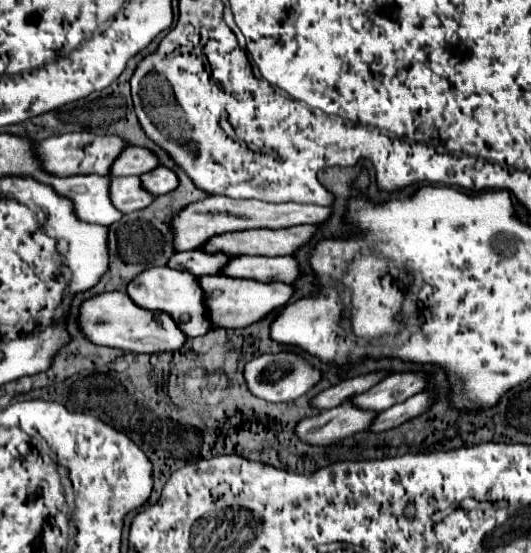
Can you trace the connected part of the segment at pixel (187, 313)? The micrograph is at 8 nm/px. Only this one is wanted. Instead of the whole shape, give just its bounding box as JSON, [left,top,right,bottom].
[127,266,213,338]

